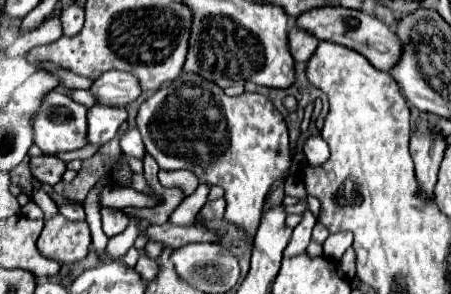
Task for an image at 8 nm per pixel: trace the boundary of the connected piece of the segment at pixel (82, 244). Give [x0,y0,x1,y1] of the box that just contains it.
[37,214,91,262]

